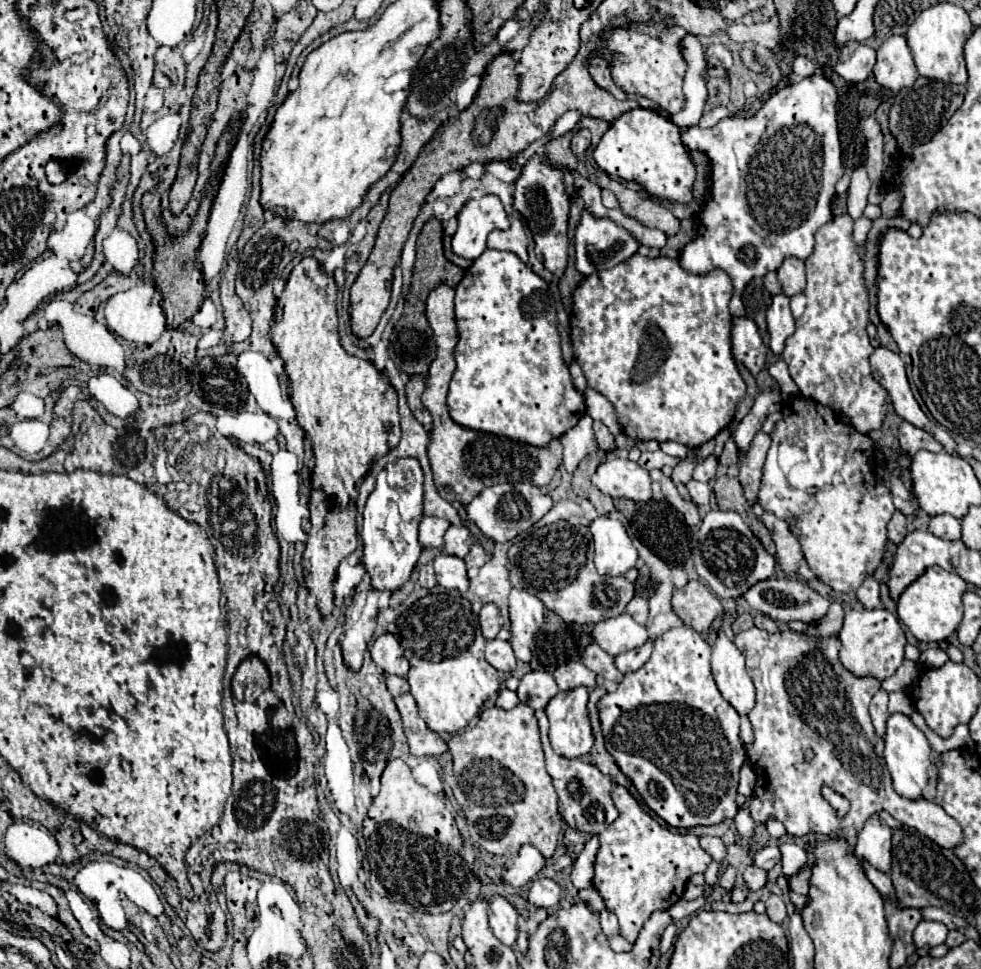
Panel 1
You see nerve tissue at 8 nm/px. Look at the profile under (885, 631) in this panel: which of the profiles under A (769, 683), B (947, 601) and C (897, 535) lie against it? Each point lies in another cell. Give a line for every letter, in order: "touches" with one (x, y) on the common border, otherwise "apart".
A: touches (848, 669)
B: touches (899, 620)
C: apart

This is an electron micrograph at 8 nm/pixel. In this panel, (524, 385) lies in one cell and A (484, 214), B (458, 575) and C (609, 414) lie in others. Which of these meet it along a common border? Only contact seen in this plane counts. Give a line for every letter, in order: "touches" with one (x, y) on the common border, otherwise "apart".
A: touches (479, 255)
B: apart
C: touches (585, 402)

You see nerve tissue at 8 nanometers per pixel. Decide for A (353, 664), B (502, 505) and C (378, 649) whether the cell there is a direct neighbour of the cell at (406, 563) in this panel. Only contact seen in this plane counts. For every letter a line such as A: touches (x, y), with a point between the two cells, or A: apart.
A: touches (371, 584)
B: apart
C: apart

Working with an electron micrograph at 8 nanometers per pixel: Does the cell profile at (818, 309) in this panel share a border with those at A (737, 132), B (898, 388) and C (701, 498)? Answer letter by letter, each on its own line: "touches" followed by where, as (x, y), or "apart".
A: touches (814, 238)
B: touches (875, 378)
C: apart

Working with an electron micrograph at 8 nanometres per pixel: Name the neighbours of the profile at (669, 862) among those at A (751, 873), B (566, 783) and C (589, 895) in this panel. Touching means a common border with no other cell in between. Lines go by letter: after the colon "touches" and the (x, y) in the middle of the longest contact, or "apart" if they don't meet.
A: apart
B: touches (615, 809)
C: touches (599, 895)

